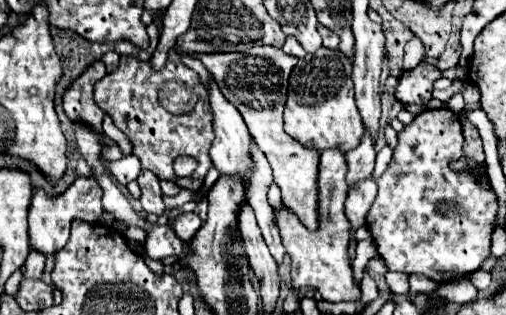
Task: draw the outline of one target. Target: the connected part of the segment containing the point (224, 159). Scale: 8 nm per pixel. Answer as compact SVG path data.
M209 75L209 105L213 111L213 131L215 131L215 139L213 139L213 147L211 147L211 161L217 167L217 171L221 175L239 175L241 179L245 179L245 171L251 165L249 159L249 131L245 127L245 121L241 119L241 113L237 111L237 107L233 107L219 91L219 87L215 85L213 75Z

